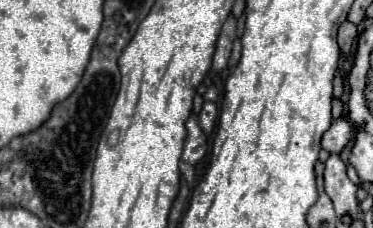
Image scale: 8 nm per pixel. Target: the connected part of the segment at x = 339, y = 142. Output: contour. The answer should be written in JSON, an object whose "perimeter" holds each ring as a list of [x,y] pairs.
{"perimeter":[[[334,120],[332,126],[322,136],[322,148],[330,154],[340,154],[340,150],[350,142],[354,136],[354,126],[348,120]]]}

